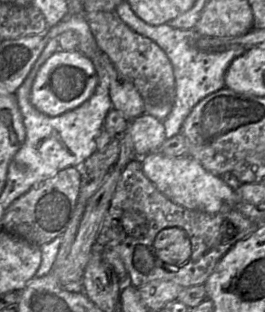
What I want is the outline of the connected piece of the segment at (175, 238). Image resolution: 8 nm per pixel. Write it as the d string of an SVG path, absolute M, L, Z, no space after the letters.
M178 228L161 230L155 237L155 255L165 264L184 265L190 256L190 241L184 231Z

